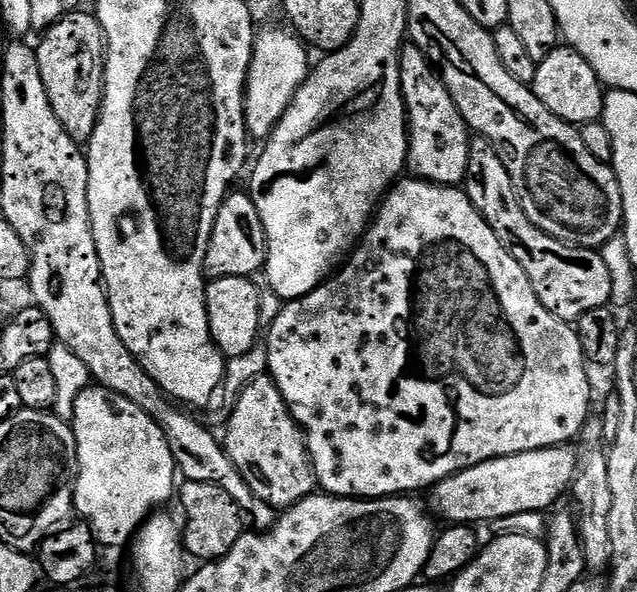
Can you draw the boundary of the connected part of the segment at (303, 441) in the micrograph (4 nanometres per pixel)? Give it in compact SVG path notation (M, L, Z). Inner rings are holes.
M256 374L255 379L245 385L228 415L231 416L227 419L227 436L224 434L221 442L227 448L227 455L233 465L237 465L237 469L245 477L249 489L253 489L253 493L257 493L261 501L276 509L286 509L294 503L300 503L316 490L315 470L311 468L311 454L307 452L307 436L291 415L285 397L281 397L281 389L277 389L270 374Z

